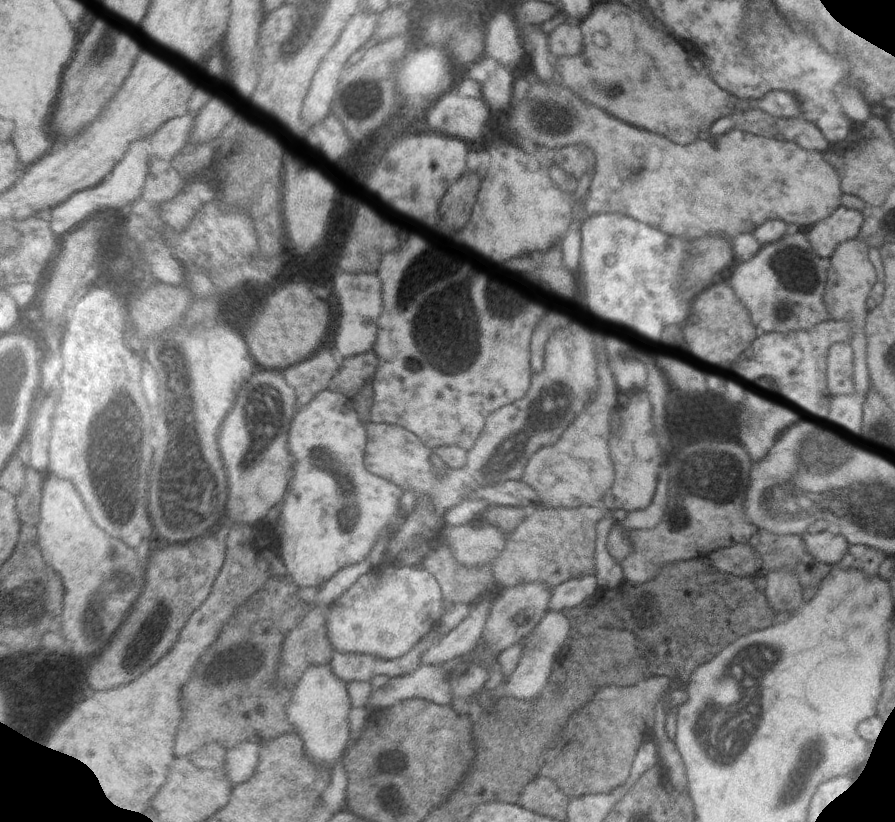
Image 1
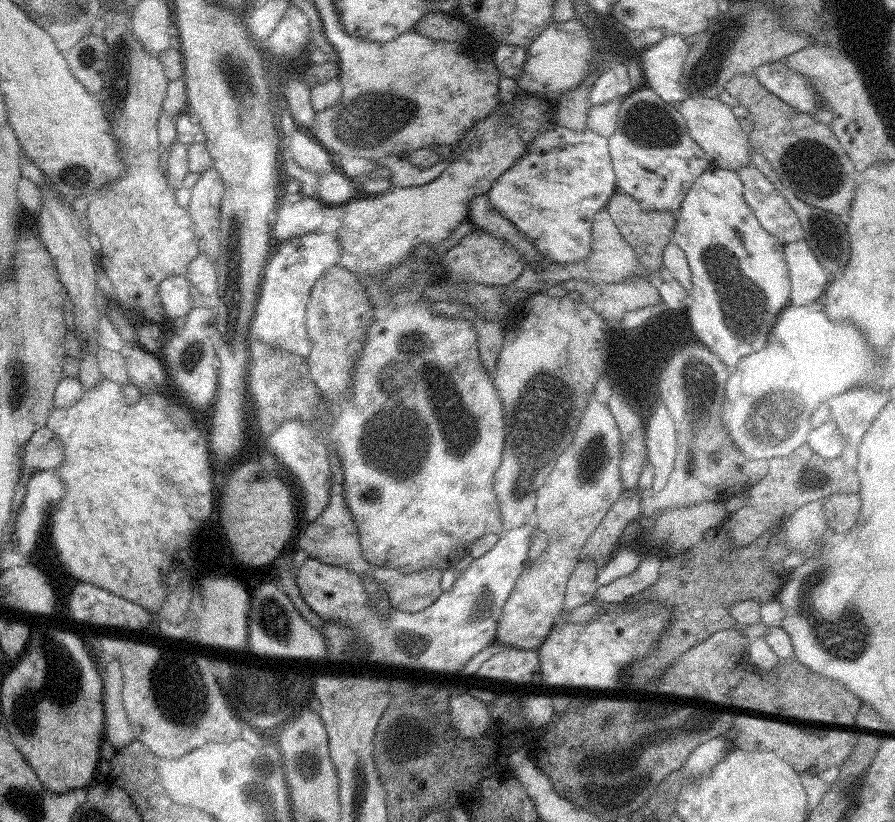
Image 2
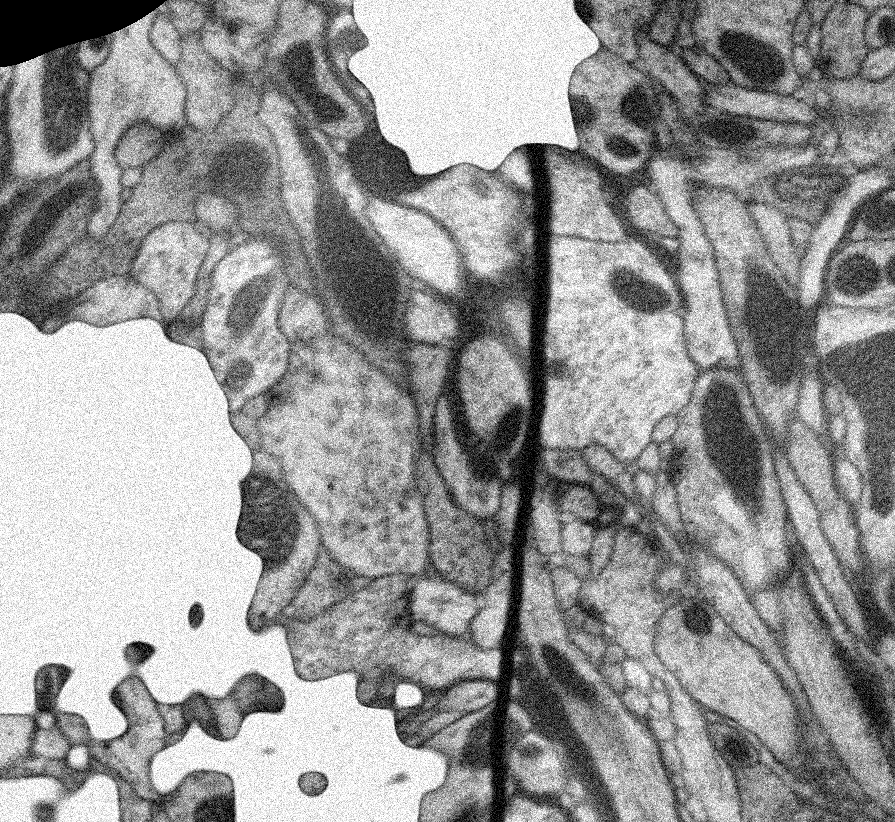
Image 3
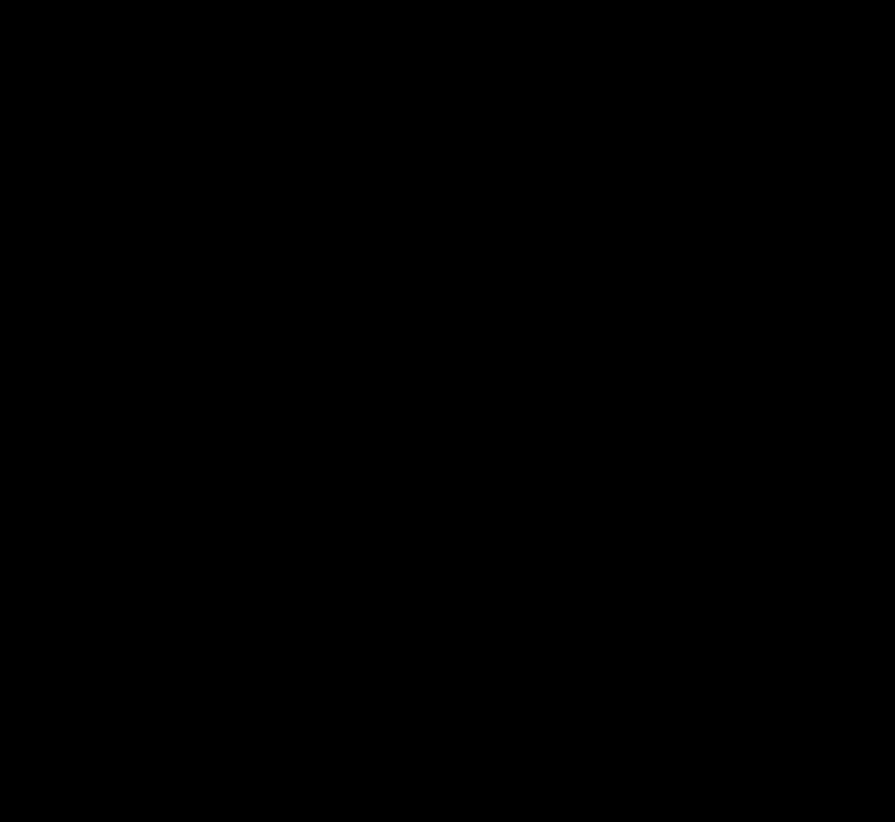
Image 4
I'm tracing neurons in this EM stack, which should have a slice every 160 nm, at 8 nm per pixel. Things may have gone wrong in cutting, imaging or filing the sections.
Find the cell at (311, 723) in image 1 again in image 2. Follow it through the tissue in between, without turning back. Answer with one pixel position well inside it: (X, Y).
(470, 717)

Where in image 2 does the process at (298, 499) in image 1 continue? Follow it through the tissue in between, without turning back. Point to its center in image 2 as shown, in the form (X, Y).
(420, 653)

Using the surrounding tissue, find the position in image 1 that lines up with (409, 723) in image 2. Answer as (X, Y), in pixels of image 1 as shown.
(281, 639)

